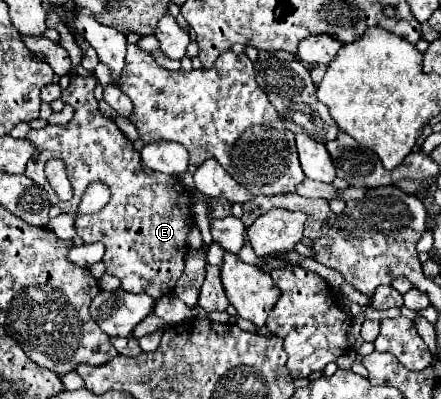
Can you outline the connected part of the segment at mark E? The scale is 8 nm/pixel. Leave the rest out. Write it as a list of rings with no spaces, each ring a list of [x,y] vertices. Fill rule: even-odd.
[[[75,76],[75,80],[71,80],[69,88],[65,88],[61,92],[61,100],[65,100],[67,104],[73,106],[75,114],[69,120],[69,124],[65,126],[45,126],[45,130],[29,130],[27,140],[35,146],[35,152],[31,156],[31,160],[27,162],[27,170],[25,176],[31,178],[33,182],[37,182],[39,186],[43,186],[49,192],[49,200],[55,206],[55,192],[49,186],[47,174],[45,174],[45,164],[51,158],[61,158],[65,162],[65,170],[67,170],[67,178],[73,186],[73,198],[69,202],[57,202],[57,206],[65,212],[65,214],[73,214],[75,216],[76,231],[83,242],[101,242],[105,246],[105,268],[107,274],[113,274],[121,280],[121,288],[125,292],[133,292],[133,294],[147,294],[155,300],[159,300],[165,294],[171,294],[175,288],[175,282],[179,280],[179,276],[183,274],[183,260],[185,260],[185,238],[191,226],[191,194],[181,186],[179,178],[171,178],[167,174],[159,174],[155,172],[153,176],[143,174],[143,170],[139,168],[139,154],[133,150],[133,144],[119,132],[119,128],[115,126],[113,120],[105,118],[99,110],[95,110],[95,98],[93,98],[93,90],[97,86],[97,78],[95,76]],[[101,180],[103,184],[107,184],[111,188],[111,202],[107,202],[99,212],[95,214],[85,214],[79,217],[79,202],[83,192],[87,190],[87,186],[91,182]]]

